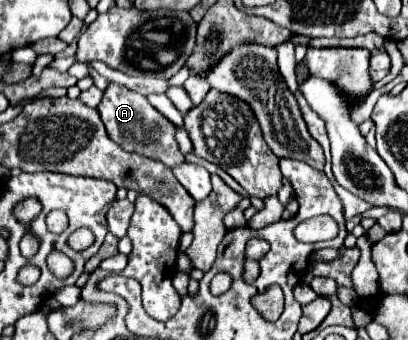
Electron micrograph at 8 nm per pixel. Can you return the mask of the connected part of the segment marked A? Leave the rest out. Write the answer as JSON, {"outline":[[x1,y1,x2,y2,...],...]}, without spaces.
{"outline":[[109,84,101,104,97,106,101,120,107,128,107,134,113,142,117,142,121,148,127,148,129,152,139,152,149,158,157,158,165,162,167,166,178,166,185,161,185,156,179,150,175,142,176,126,173,126,169,120,165,120,145,96,131,92,129,88,123,88,119,84]]}

